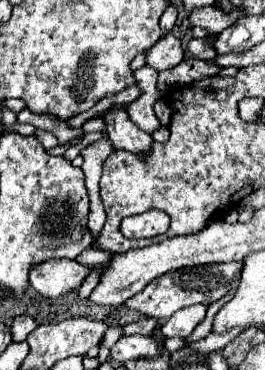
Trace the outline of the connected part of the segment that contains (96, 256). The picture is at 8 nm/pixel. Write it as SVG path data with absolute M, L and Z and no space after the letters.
M92 245L92 249L86 249L84 253L80 253L76 257L76 261L82 263L82 265L102 265L102 267L108 267L108 263L112 261L112 257L114 257L114 253L98 249L98 247Z

